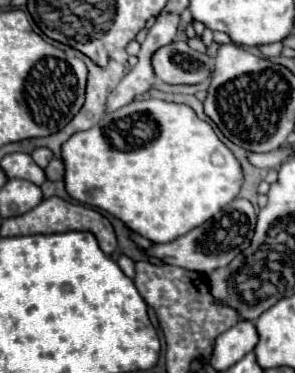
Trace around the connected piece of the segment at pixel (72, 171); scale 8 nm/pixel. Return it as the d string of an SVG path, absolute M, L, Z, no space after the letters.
M139 99L139 101L133 101L113 113L105 113L105 117L93 125L91 129L87 131L77 131L75 135L71 135L63 145L61 145L61 161L65 165L65 189L67 193L77 199L79 203L85 203L85 205L91 205L91 207L97 207L97 209L103 209L107 213L111 213L113 217L121 219L131 231L143 235L145 239L153 241L153 243L167 243L167 241L173 241L181 235L185 235L187 231L195 229L197 225L205 223L207 219L211 219L219 209L223 209L229 201L235 199L235 195L239 193L239 187L241 187L241 181L243 181L243 173L241 173L241 167L237 163L237 159L233 157L233 153L217 139L213 127L205 121L201 121L195 111L187 105L177 105L177 103L167 103L167 101L161 101L161 99Z

